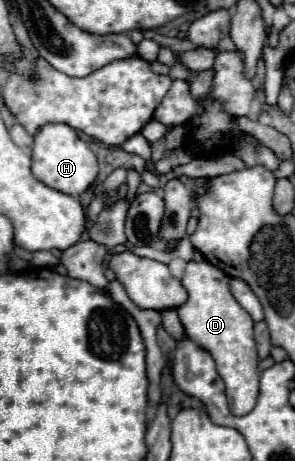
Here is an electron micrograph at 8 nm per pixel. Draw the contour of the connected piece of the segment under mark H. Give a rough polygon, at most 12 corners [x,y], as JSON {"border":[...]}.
{"border":[[65,123],[35,135],[31,171],[77,197],[95,181],[95,153]]}

